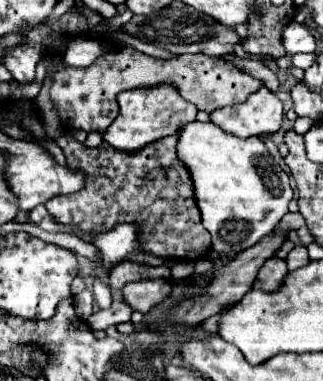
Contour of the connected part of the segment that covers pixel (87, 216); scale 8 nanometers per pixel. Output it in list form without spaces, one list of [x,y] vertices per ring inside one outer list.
[[[62,134],[56,144],[66,154],[72,170],[86,174],[84,188],[76,194],[60,194],[46,208],[60,224],[76,224],[84,232],[112,230],[116,224],[136,224],[140,228],[140,250],[160,258],[200,260],[210,250],[210,234],[202,228],[196,194],[192,194],[192,176],[176,154],[176,136],[144,146],[140,152],[120,152],[102,142],[98,148],[86,148],[72,134]]]

